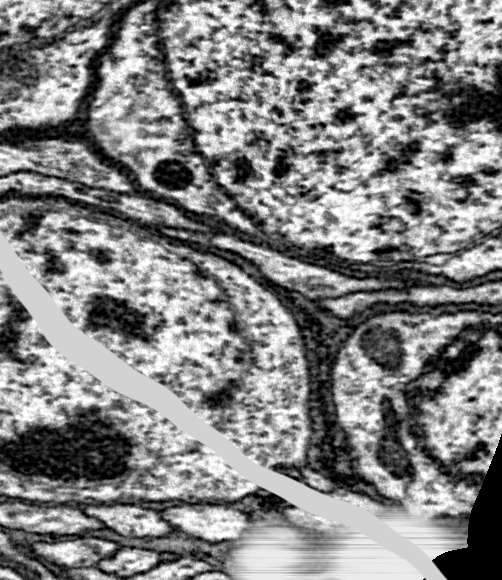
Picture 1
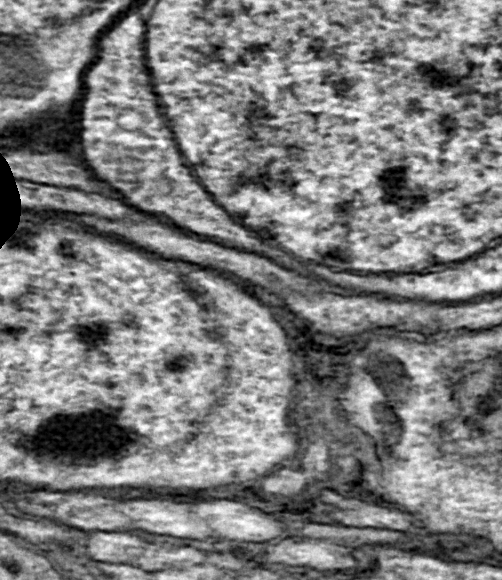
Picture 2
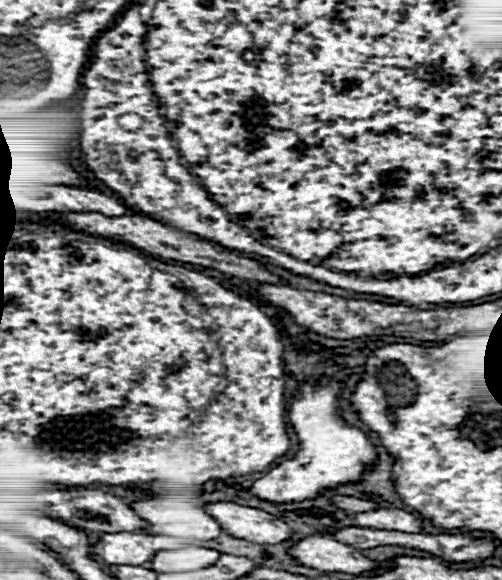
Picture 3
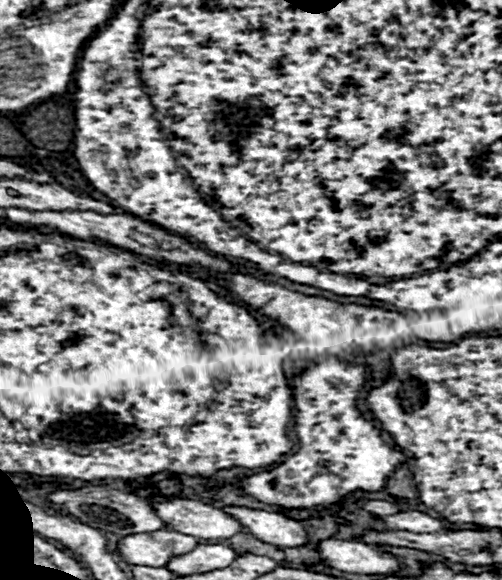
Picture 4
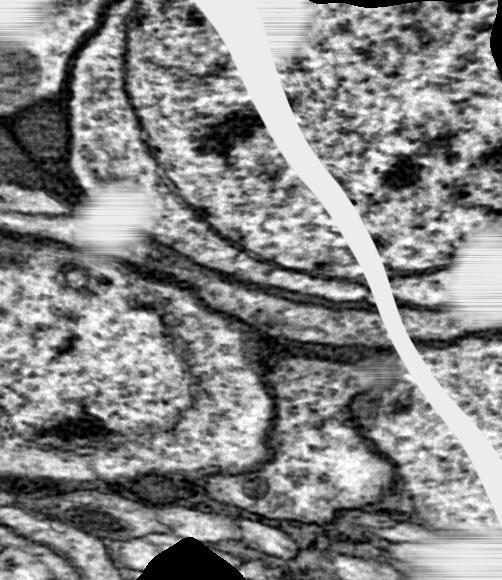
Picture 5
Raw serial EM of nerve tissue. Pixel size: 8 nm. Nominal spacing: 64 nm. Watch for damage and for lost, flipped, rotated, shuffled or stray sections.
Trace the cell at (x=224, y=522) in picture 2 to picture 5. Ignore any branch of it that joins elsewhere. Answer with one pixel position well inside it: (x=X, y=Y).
(x=275, y=542)

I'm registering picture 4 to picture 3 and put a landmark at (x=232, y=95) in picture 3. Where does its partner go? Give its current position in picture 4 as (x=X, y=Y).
(x=225, y=96)

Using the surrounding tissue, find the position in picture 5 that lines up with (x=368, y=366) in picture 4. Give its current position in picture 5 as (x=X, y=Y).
(x=353, y=372)

